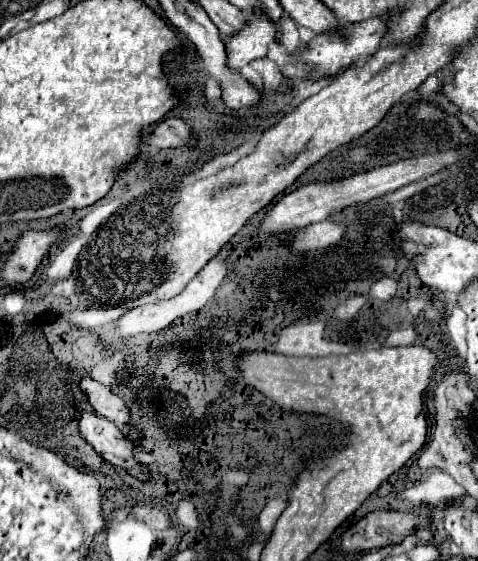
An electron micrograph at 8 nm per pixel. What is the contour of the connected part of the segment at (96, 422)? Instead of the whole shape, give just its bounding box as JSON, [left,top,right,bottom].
[78,412,150,482]

